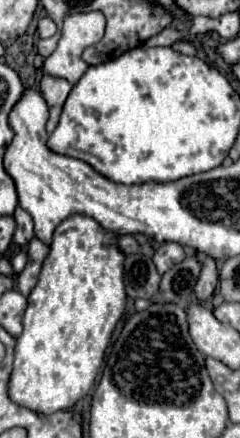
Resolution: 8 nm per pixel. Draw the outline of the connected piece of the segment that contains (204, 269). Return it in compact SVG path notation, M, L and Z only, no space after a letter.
M197 252L197 262L201 264L201 274L199 280L195 284L195 296L197 300L209 300L213 296L213 290L217 286L217 268L215 268L215 260L203 252Z

